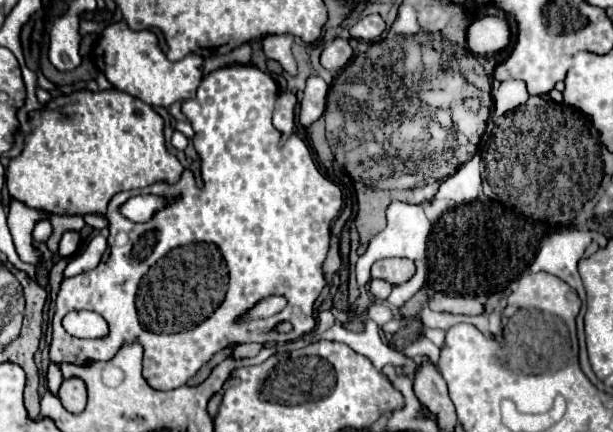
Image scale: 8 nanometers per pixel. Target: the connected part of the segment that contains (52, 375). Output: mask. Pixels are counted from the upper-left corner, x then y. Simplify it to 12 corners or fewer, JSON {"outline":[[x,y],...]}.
{"outline":[[49,363],[47,385],[49,391],[57,395],[63,381],[61,367]]}

